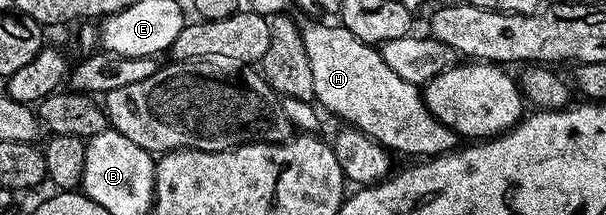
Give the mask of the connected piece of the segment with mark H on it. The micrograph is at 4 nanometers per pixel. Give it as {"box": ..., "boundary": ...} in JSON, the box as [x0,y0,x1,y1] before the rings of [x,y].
{"box":[301,20,460,159],"boundary":[[[315,20],[304,21],[301,31],[313,72],[314,101],[324,111],[336,114],[343,124],[359,130],[396,155],[423,154],[419,156],[424,159],[437,158],[460,145],[460,135],[431,115],[423,103],[420,87],[401,80],[372,43],[362,42],[342,24],[322,26],[311,21]]]}

